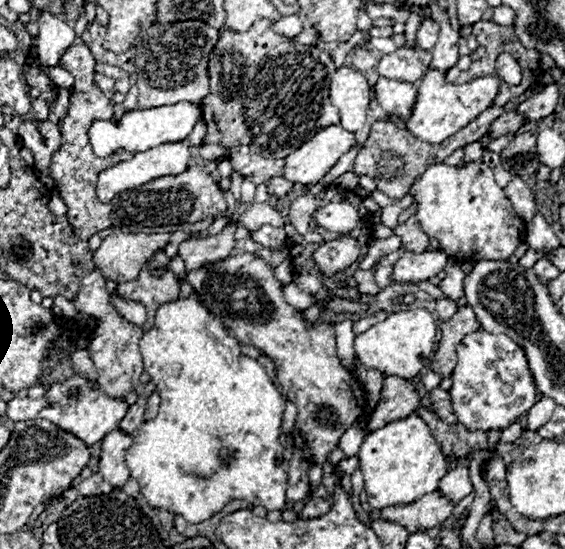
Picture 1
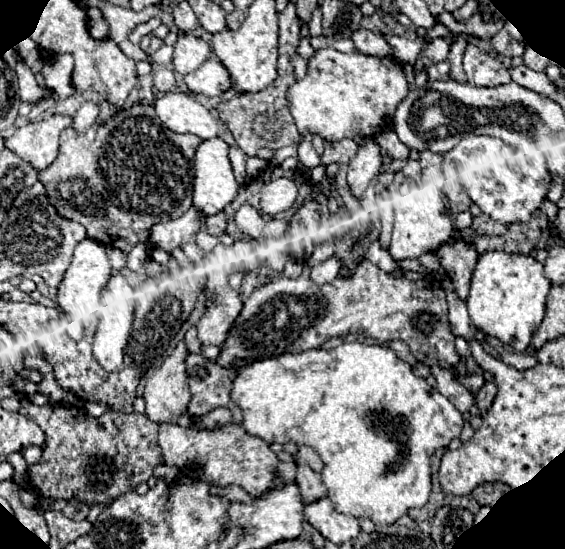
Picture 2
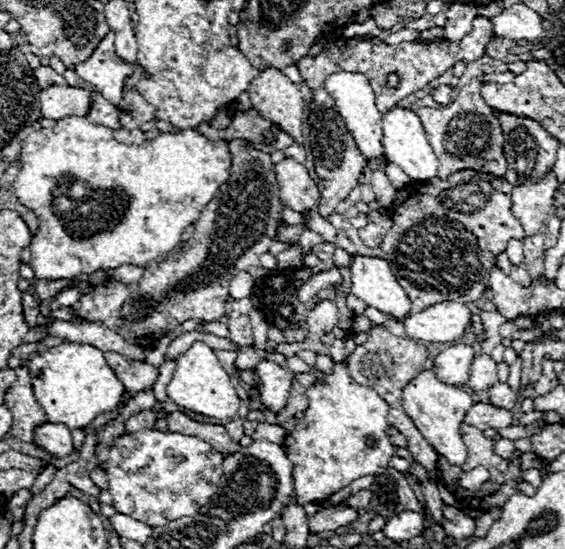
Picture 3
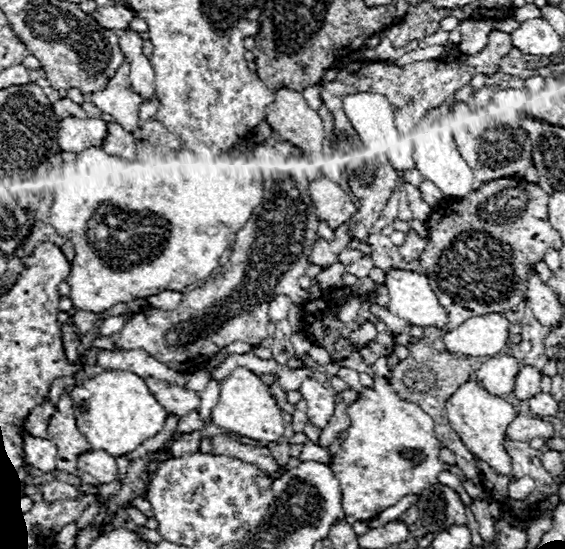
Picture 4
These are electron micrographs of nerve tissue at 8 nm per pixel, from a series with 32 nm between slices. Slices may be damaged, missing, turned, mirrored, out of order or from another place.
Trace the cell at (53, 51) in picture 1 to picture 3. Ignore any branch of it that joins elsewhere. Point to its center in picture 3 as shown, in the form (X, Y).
(518, 22)

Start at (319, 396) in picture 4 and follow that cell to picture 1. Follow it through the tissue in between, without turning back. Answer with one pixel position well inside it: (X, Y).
(412, 267)

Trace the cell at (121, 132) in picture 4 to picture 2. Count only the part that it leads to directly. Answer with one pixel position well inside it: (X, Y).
(313, 488)

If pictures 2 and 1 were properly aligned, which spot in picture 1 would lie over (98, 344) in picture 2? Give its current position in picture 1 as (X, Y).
(108, 170)

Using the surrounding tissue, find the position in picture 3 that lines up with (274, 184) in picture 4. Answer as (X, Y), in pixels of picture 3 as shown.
(239, 162)

